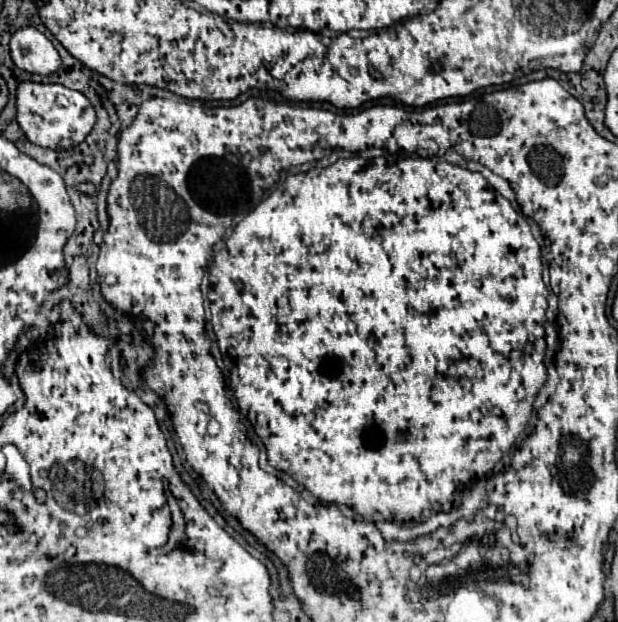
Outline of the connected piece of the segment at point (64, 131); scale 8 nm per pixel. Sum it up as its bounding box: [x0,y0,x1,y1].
[16,82,96,150]

